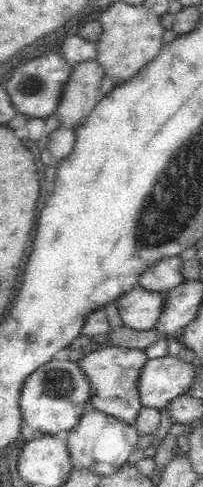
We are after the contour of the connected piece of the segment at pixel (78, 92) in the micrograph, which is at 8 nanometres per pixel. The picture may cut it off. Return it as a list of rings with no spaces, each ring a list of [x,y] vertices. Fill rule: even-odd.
[[[95,59],[74,65],[56,111],[62,126],[74,130],[90,117],[98,101],[105,96],[100,92],[104,76],[104,68]]]

